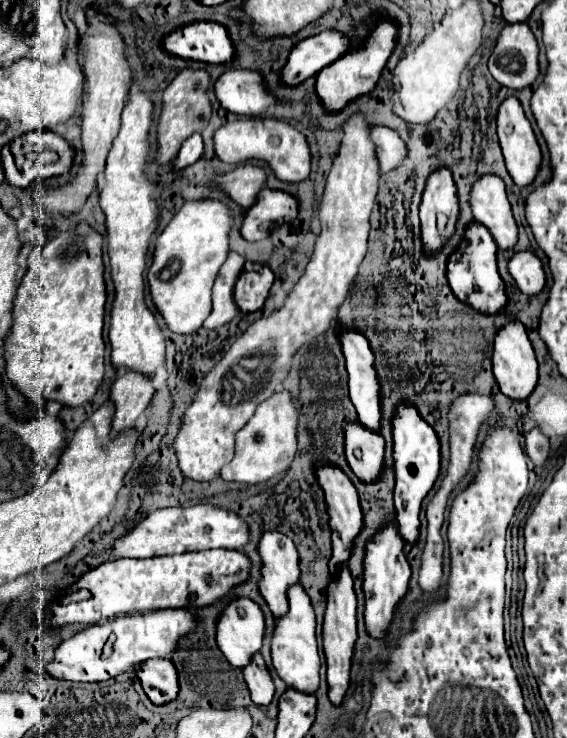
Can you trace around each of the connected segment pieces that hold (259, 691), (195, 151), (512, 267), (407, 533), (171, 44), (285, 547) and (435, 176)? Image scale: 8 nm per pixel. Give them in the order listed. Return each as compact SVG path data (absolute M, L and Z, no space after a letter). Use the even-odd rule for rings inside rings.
M256 652L256 656L252 656L252 664L248 664L248 668L242 668L244 672L244 680L248 684L250 696L254 704L270 704L274 698L274 684L272 678L268 674L268 668L264 666L262 656Z
M194 134L190 136L182 146L180 146L180 152L176 154L176 158L170 162L174 170L182 170L190 164L194 164L200 156L202 156L202 136L200 134Z
M530 250L516 252L508 262L508 272L514 278L520 292L524 292L528 296L538 294L546 284L546 274L544 274L542 262Z
M400 404L396 408L396 418L392 418L392 440L394 440L394 506L396 506L396 520L400 526L400 534L406 542L416 542L418 538L418 514L424 496L432 490L438 472L440 472L440 442L436 432L420 420L416 408L408 408L408 404Z
M194 22L172 30L164 36L162 48L170 56L206 64L224 64L234 58L226 28L216 22Z
M266 530L256 550L262 560L258 590L272 614L278 618L288 610L288 586L300 580L298 552L294 542L276 530Z
M438 168L436 172L432 172L432 176L428 176L428 182L422 194L422 204L420 204L422 240L428 254L440 250L442 240L454 232L456 218L458 218L458 196L456 196L452 172L448 172L448 168ZM438 212L444 212L448 216L444 234L436 232Z

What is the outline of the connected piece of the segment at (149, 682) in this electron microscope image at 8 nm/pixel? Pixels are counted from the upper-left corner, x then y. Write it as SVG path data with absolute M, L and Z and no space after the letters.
M146 660L136 670L136 676L154 704L166 704L176 698L178 676L170 660Z

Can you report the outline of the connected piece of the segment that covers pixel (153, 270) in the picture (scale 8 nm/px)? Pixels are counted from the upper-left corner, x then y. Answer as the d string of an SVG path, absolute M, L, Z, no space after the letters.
M194 200L174 214L156 238L152 266L148 268L148 290L156 310L174 334L196 332L212 310L212 284L228 258L230 212L218 200Z

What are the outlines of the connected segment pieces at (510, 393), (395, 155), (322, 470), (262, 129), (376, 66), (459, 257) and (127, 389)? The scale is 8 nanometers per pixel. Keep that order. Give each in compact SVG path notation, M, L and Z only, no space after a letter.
M512 320L508 324L504 324L494 338L494 354L492 354L492 370L494 370L494 378L500 386L500 392L512 400L526 400L536 382L538 382L538 362L534 356L534 348L528 340L526 328L520 320Z
M376 126L370 130L370 136L374 140L380 172L386 174L386 172L394 170L406 156L406 146L404 146L402 138L398 136L398 132L384 128L384 126Z
M316 464L316 480L318 480L320 488L324 490L324 500L326 500L326 508L328 508L328 516L330 516L330 520L328 520L328 524L332 528L330 572L336 574L338 566L348 562L350 552L352 552L352 542L362 528L362 508L360 508L360 500L358 500L358 492L356 492L354 484L334 464Z
M264 118L264 120L234 120L214 132L214 154L228 164L246 160L264 160L278 180L300 182L310 174L310 148L306 138L290 124Z
M384 20L376 26L376 30L368 36L368 40L358 50L352 50L352 52L340 56L340 60L330 64L328 68L322 68L316 74L314 90L316 90L316 96L318 96L320 104L324 106L324 110L328 114L342 112L350 102L368 94L376 86L376 82L378 82L378 78L380 78L380 74L386 66L386 60L390 58L390 54L394 50L396 34L398 34L396 22L394 20Z
M474 220L472 224L468 224L456 252L452 252L448 256L448 284L454 292L454 296L484 314L502 312L506 306L504 282L502 282L502 278L498 274L498 266L496 266L496 250L498 250L496 242L494 242L492 234L488 232L488 228L484 228L480 222Z
M126 370L116 378L110 390L110 400L114 404L112 438L134 426L136 418L148 408L152 396L154 396L152 380L144 378L142 374Z

